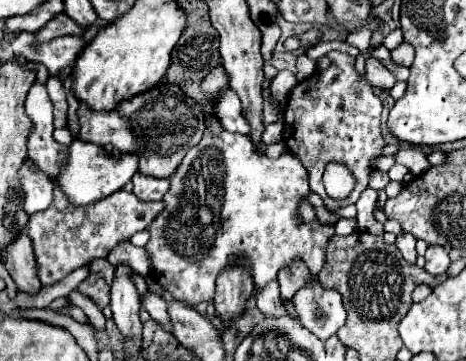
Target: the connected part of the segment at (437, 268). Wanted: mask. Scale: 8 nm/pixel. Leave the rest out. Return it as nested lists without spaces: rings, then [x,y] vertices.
[[[433,245],[433,247],[427,247],[427,253],[425,253],[425,269],[431,273],[431,275],[441,275],[447,271],[449,267],[449,255],[447,251],[441,247],[441,245]]]

